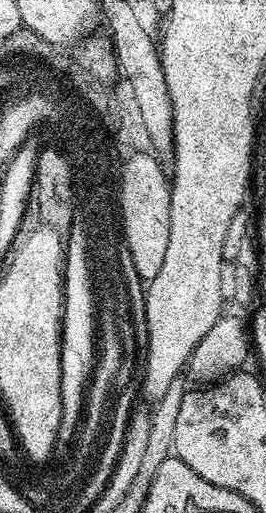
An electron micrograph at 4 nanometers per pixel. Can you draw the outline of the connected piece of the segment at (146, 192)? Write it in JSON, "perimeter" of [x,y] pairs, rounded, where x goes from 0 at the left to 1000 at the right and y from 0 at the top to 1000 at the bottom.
{"perimeter":[[[568,298],[492,300],[459,320],[462,351],[455,374],[466,376],[466,404],[477,411],[477,441],[470,442],[492,462],[485,493],[496,497],[500,515],[515,532],[541,548],[564,548],[605,532],[605,515],[620,511],[620,485],[635,485],[635,423],[643,421],[643,361],[635,341],[620,335],[617,320]]]}

